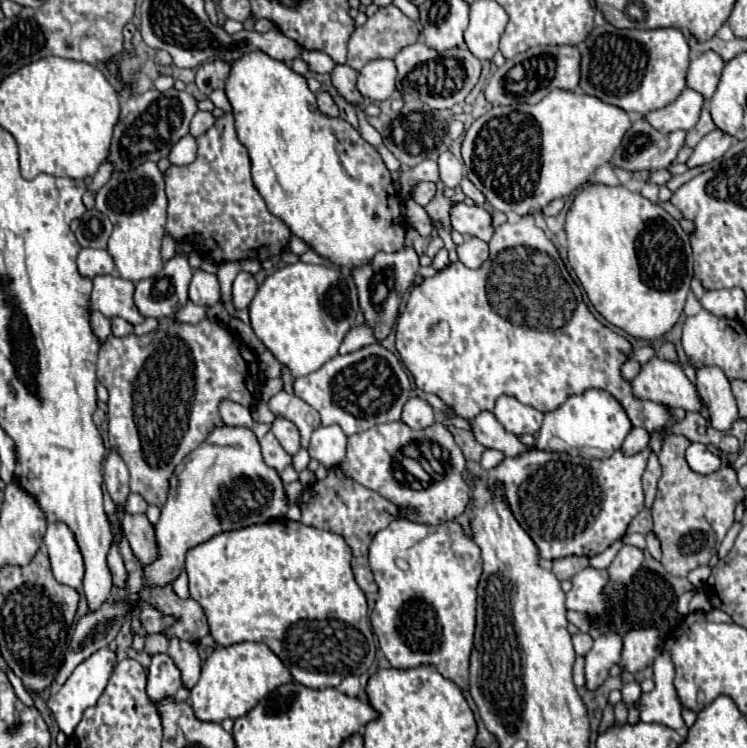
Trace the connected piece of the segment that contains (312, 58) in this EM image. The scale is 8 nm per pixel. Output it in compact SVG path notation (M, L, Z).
M302 50L302 60L308 62L310 70L312 72L318 72L318 74L324 74L324 72L332 72L336 62L326 56L326 52L310 52L310 50Z

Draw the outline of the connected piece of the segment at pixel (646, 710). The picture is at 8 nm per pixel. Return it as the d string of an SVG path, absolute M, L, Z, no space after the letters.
M660 652L658 660L654 660L654 690L642 694L640 698L640 720L642 722L660 722L674 730L684 726L680 716L682 704L678 700L674 688L674 664L670 660L670 652Z

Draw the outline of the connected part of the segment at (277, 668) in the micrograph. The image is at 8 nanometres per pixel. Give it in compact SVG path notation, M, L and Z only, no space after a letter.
M240 642L240 644L228 646L228 648L218 646L202 666L202 676L190 692L190 704L192 704L198 720L204 720L204 722L222 722L226 718L236 720L236 718L244 716L246 712L250 712L268 692L272 692L274 688L288 684L288 682L292 682L288 668L280 662L280 658L266 644L262 644L262 642Z

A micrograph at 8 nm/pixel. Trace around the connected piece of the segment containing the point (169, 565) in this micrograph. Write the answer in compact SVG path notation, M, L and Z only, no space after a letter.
M232 426L216 428L196 450L192 450L182 460L182 464L176 468L170 480L168 502L162 508L160 522L154 526L156 540L158 540L158 560L144 568L144 582L146 582L144 588L152 584L164 586L174 582L180 570L184 568L186 550L194 548L196 544L202 544L224 530L238 530L250 524L262 524L274 518L282 518L286 516L286 510L288 510L288 502L284 494L284 484L278 472L274 472L274 468L266 466L266 462L262 460L262 452L258 448L258 440L254 432L248 428L232 428Z

